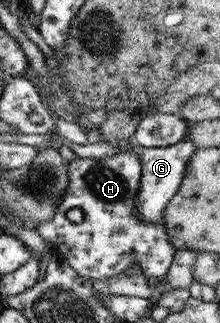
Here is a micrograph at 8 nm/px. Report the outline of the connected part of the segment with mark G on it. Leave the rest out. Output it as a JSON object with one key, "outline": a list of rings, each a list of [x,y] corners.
{"outline":[[[187,138],[169,145],[167,147],[143,147],[139,144],[133,146],[135,155],[141,161],[140,179],[137,200],[135,200],[135,210],[145,222],[161,221],[162,211],[180,189],[179,185],[183,181],[185,165],[191,159],[195,146]]]}

